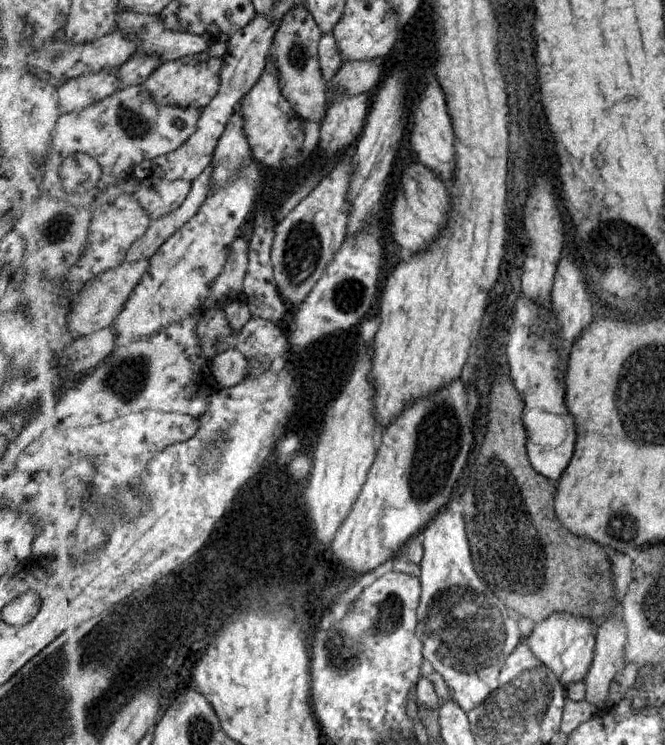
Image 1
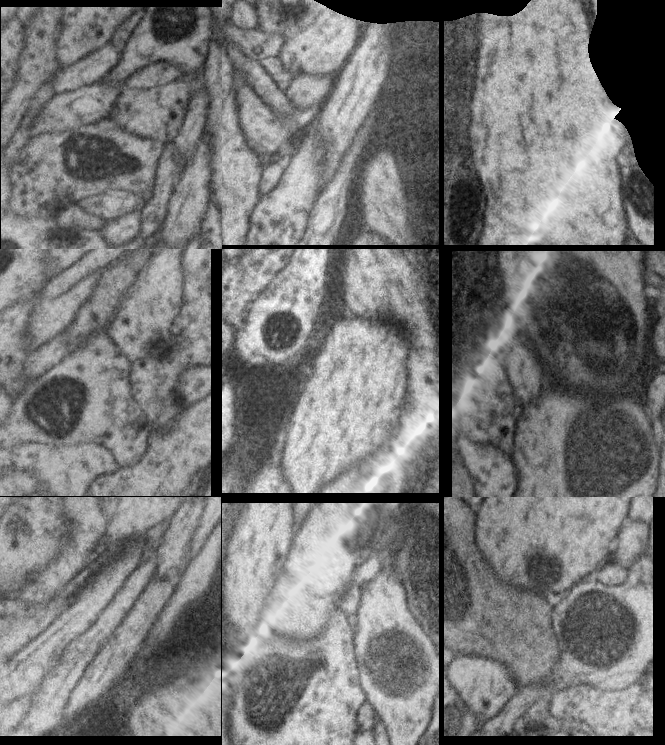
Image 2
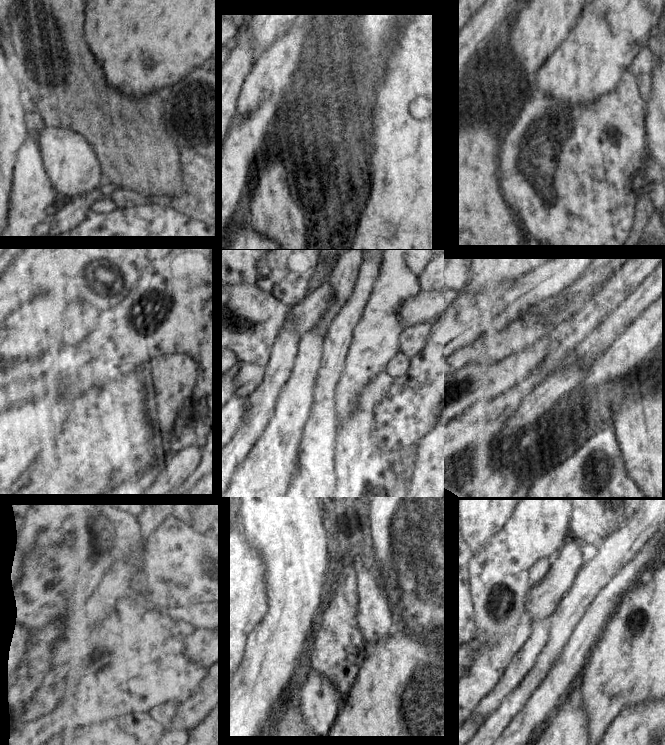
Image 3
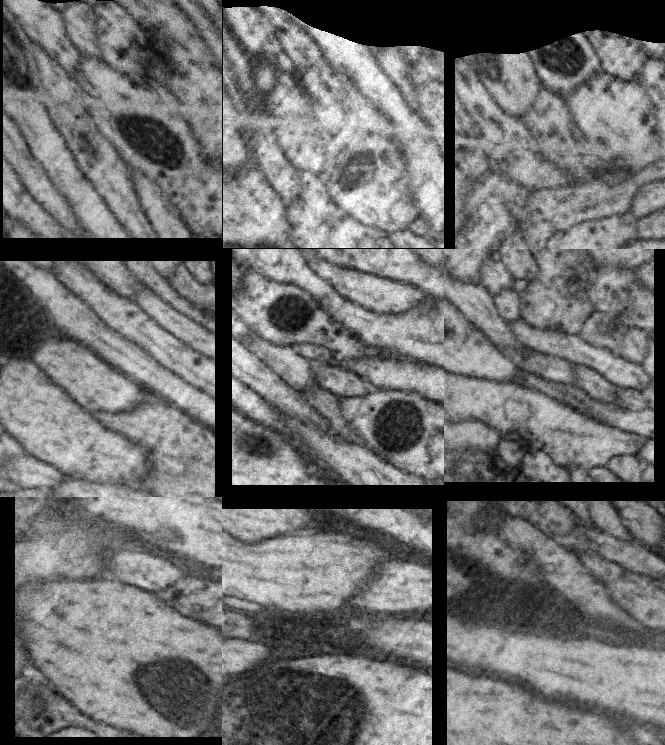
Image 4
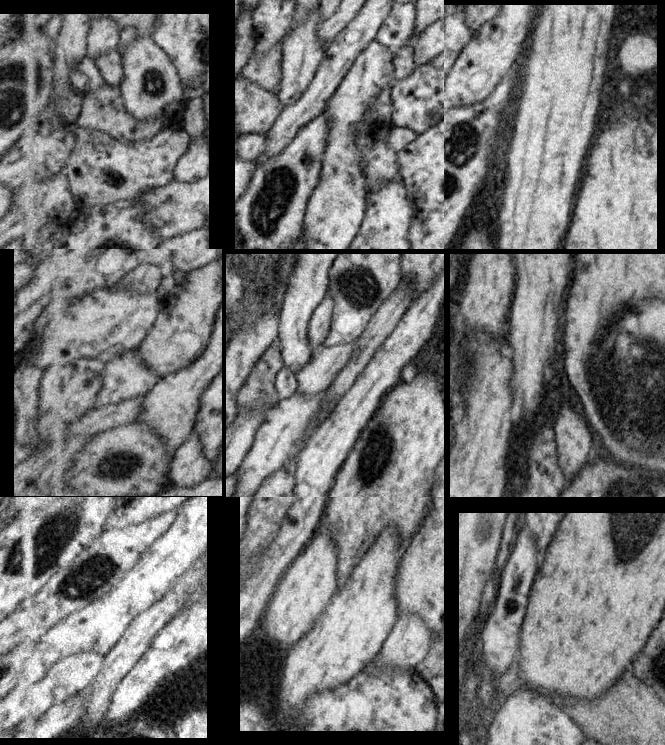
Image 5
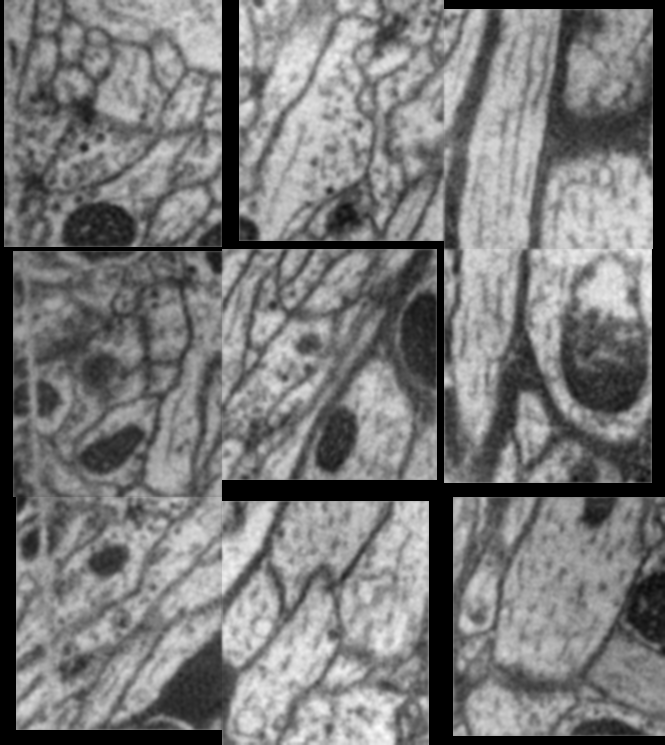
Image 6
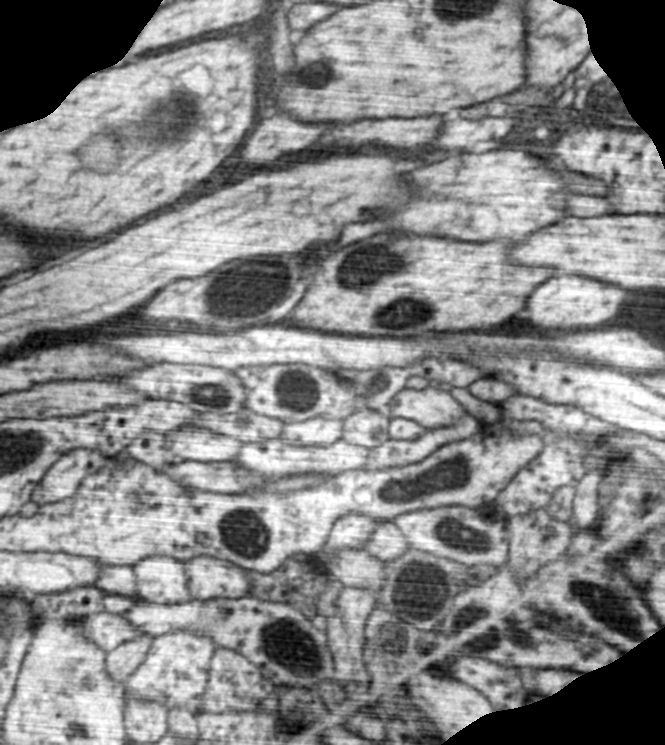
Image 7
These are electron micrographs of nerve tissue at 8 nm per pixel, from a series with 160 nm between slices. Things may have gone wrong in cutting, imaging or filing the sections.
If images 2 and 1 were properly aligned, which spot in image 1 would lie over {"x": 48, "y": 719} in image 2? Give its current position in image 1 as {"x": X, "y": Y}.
{"x": 122, "y": 695}

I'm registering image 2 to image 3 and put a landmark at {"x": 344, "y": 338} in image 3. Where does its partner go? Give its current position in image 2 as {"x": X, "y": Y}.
{"x": 223, "y": 153}

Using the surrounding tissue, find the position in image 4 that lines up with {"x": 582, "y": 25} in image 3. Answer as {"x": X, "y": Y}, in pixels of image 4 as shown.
{"x": 106, "y": 419}

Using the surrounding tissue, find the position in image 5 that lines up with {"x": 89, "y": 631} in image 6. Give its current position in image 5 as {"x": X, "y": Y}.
{"x": 70, "y": 646}

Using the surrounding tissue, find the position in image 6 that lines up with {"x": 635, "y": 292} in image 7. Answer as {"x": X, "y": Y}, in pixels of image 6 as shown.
{"x": 222, "y": 708}

